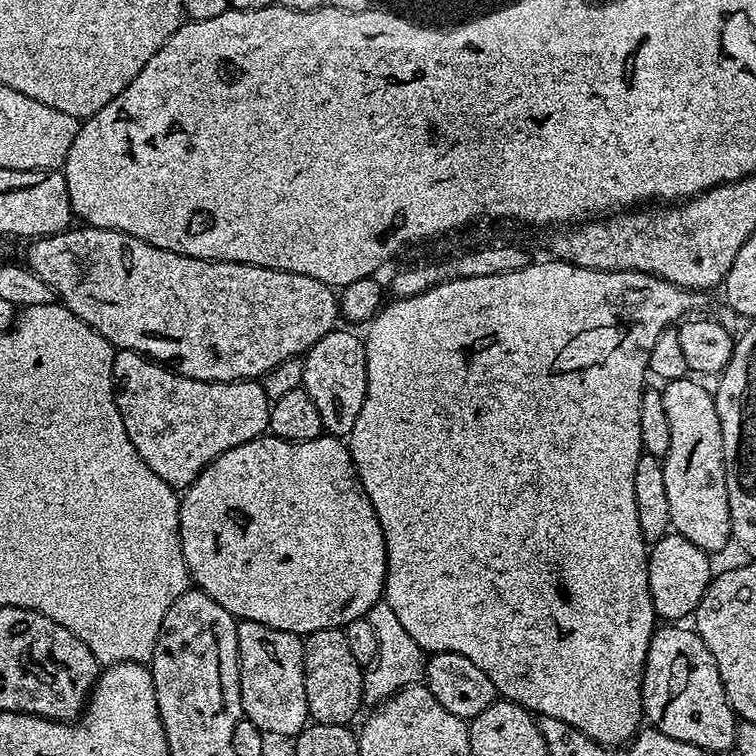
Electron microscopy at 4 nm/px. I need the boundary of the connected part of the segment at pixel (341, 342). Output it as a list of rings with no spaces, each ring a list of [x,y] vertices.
[[[333,330],[326,333],[304,353],[302,386],[310,394],[329,436],[346,438],[354,430],[358,410],[366,398],[366,350],[363,339],[352,332]]]

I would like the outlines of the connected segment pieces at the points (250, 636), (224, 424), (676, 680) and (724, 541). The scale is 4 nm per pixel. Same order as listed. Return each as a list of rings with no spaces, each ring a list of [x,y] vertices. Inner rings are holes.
[[[262,622],[237,623],[240,655],[240,693],[243,719],[254,722],[258,730],[272,736],[295,738],[309,723],[304,681],[304,641],[295,632],[262,626]]]
[[[120,350],[112,358],[112,386],[116,394],[118,414],[122,414],[122,422],[126,426],[126,434],[130,434],[130,442],[134,442],[134,446],[138,450],[138,454],[142,454],[146,466],[150,466],[150,470],[154,470],[154,474],[158,474],[158,478],[162,478],[162,482],[166,482],[171,488],[186,490],[196,481],[198,474],[210,461],[217,460],[223,452],[230,450],[235,444],[250,442],[254,438],[258,438],[268,432],[270,401],[263,383],[256,378],[251,380],[196,380],[190,376],[182,376],[179,371],[173,369],[171,372],[168,368],[171,367],[165,366],[163,363],[157,362],[147,356],[143,356],[141,352]]]
[[[660,626],[650,638],[640,693],[647,723],[675,740],[690,742],[710,754],[733,751],[738,717],[728,702],[714,654],[688,626]]]
[[[681,378],[663,385],[666,419],[670,421],[670,450],[662,458],[666,478],[666,498],[670,498],[670,522],[675,535],[694,542],[703,552],[715,554],[732,540],[730,498],[726,490],[726,466],[722,446],[722,422],[718,418],[716,398],[696,380]]]

